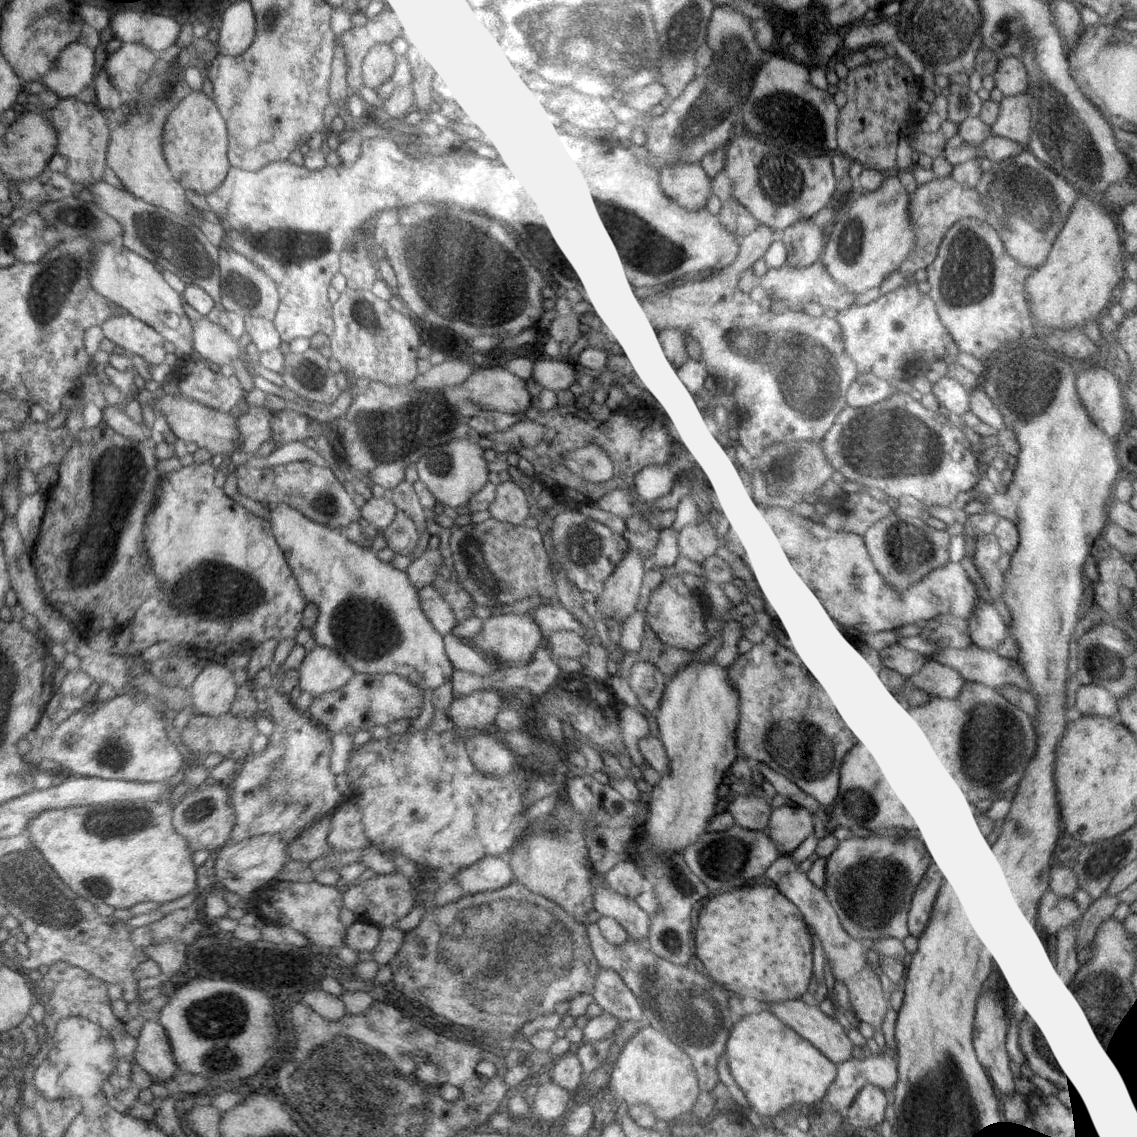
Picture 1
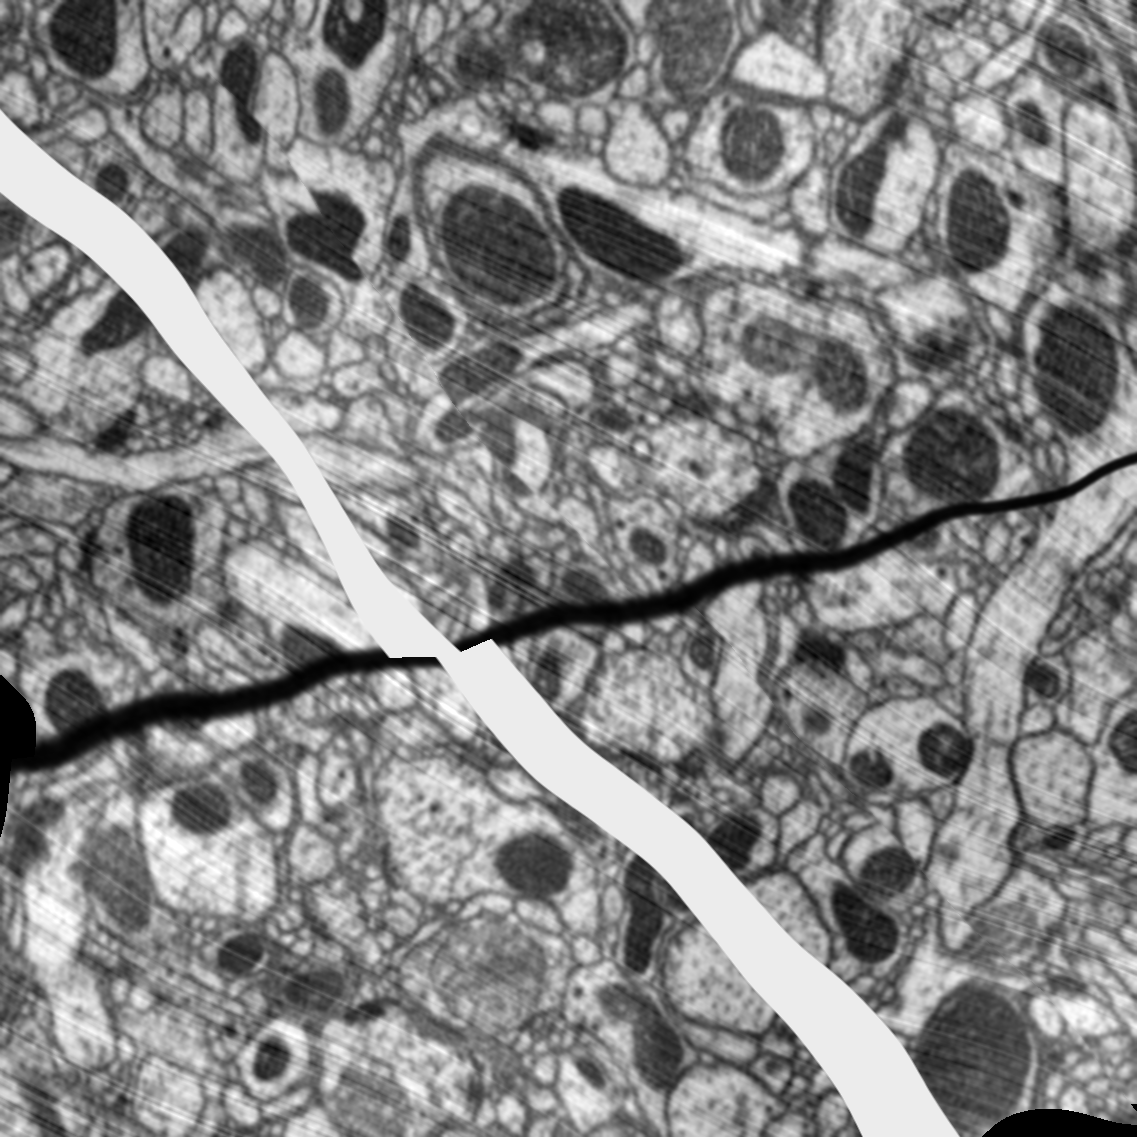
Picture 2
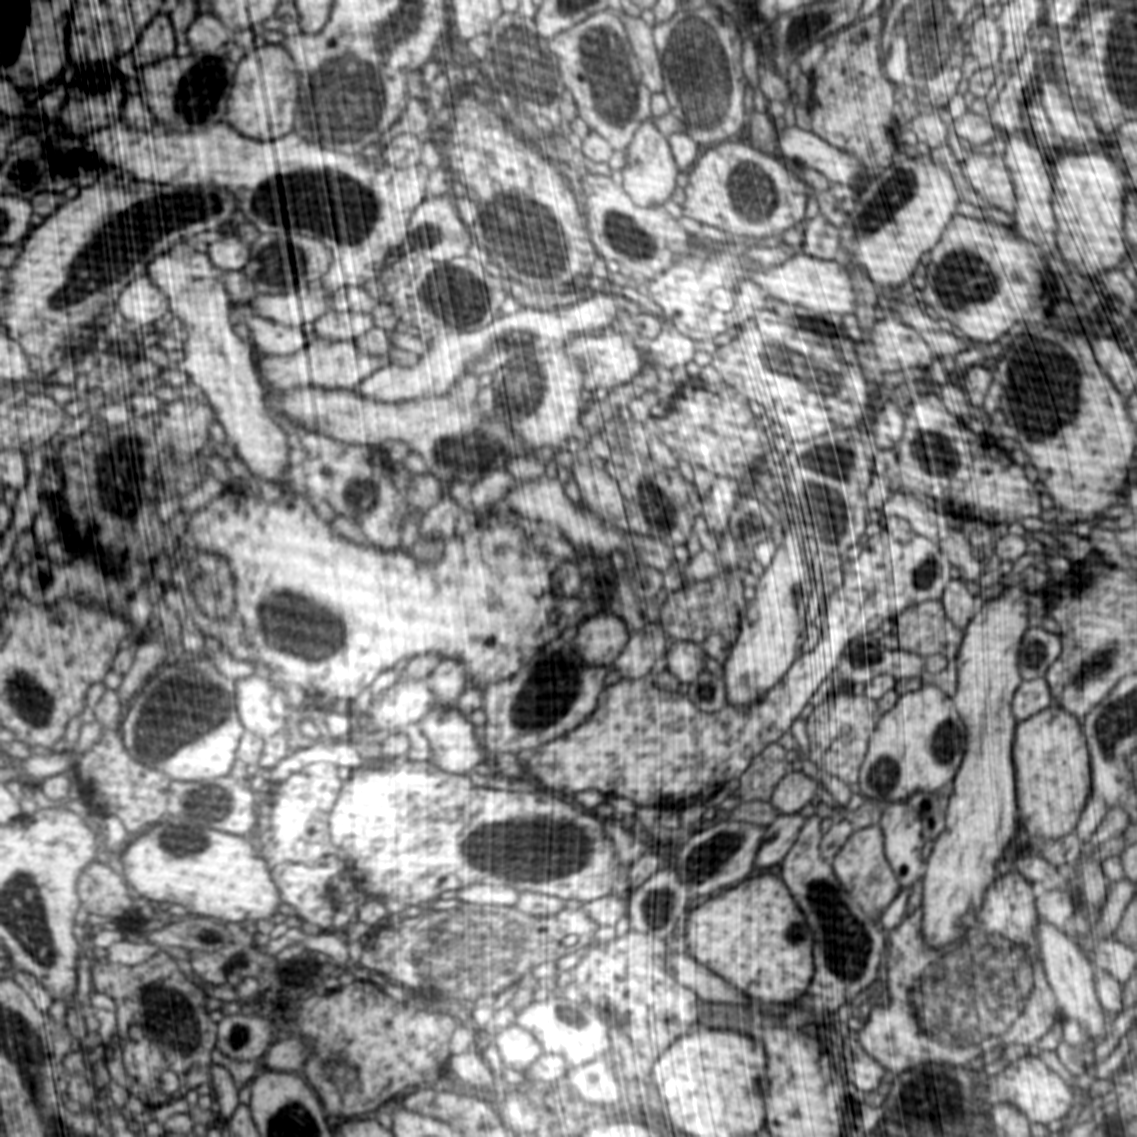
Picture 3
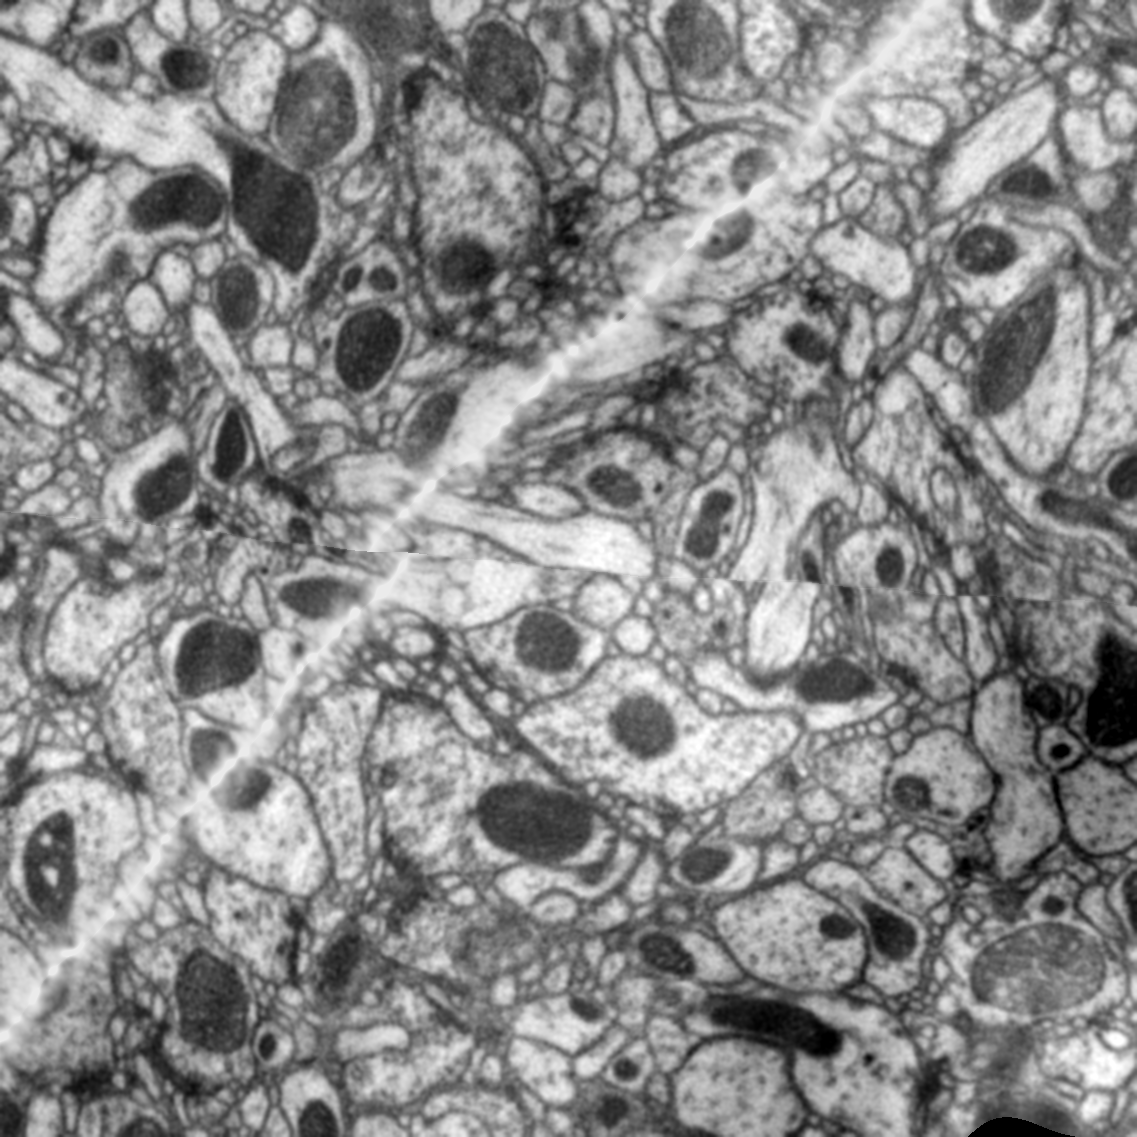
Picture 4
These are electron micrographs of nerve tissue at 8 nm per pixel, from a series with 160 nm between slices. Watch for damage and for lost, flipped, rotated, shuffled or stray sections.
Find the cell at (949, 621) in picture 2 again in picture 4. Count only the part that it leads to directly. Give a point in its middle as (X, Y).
(949, 621)

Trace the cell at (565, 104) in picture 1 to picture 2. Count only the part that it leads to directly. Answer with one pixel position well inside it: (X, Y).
(558, 116)

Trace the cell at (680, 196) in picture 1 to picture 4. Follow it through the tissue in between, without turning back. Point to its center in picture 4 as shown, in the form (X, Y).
(636, 143)

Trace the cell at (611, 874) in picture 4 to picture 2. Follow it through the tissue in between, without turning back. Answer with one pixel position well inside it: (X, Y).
(493, 904)

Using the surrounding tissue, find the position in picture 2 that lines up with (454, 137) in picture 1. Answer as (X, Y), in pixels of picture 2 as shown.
(490, 107)

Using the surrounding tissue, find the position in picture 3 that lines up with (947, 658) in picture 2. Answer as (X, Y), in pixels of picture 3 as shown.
(946, 651)

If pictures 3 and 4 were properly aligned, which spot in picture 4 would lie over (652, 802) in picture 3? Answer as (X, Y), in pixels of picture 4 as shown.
(654, 796)

